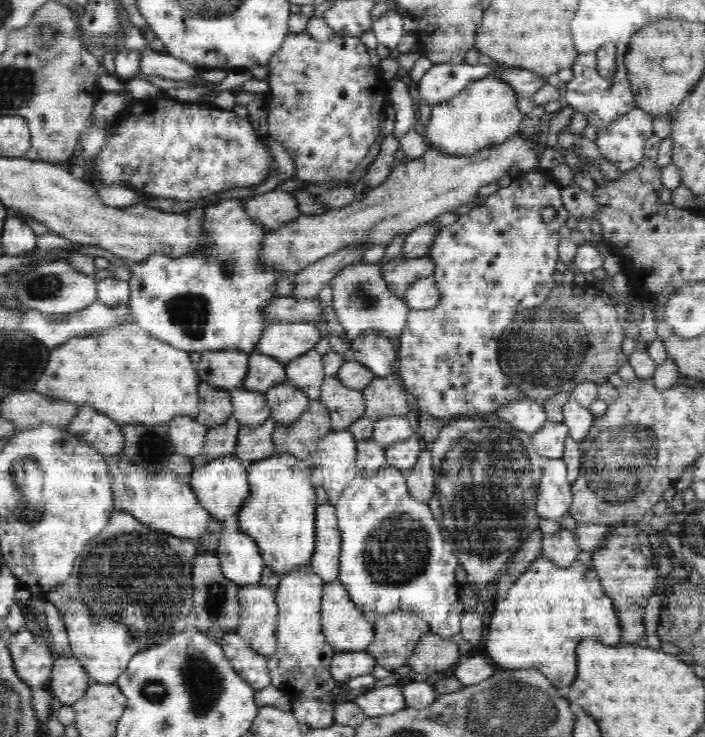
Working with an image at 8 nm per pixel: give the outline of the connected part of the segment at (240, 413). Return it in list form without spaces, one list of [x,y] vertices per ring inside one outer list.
[[[236,389],[229,392],[233,404],[232,418],[244,427],[257,427],[271,417],[267,398],[259,392]]]

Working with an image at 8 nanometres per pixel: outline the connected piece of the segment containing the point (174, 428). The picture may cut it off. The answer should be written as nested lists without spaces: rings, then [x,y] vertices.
[[[178,416],[170,420],[167,425],[170,443],[178,454],[190,456],[190,459],[202,454],[207,427],[189,416]]]

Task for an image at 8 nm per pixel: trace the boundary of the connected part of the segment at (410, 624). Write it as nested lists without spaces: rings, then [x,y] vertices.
[[[399,609],[380,615],[376,635],[366,649],[377,660],[377,666],[394,671],[408,662],[417,642],[429,631],[429,623],[410,609]]]

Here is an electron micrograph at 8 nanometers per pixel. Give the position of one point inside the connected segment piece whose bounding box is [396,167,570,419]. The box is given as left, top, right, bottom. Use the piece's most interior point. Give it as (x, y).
(496, 262)

